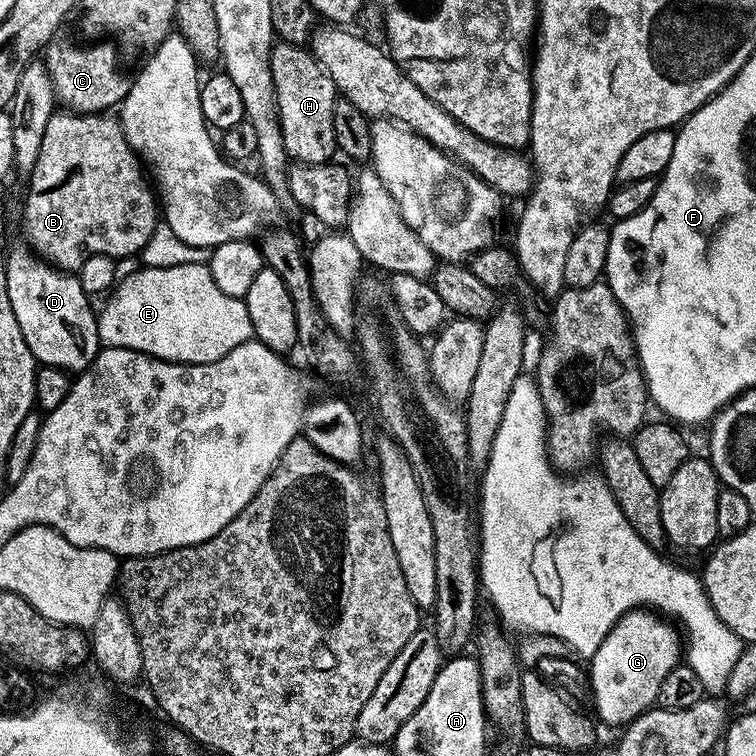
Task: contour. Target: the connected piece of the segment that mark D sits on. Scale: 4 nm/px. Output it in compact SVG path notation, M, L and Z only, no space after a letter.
M24 248L7 253L5 268L10 306L14 306L14 318L18 318L18 326L22 326L22 338L26 338L26 346L30 346L40 364L79 374L92 365L92 359L102 347L96 325L97 309L92 309L93 301L88 292L82 290L79 275L69 274Z

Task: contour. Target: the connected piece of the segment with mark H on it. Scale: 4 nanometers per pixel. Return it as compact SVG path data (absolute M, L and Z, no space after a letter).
M277 43L272 50L271 62L272 88L276 92L274 112L277 112L275 115L280 126L280 142L284 145L285 153L293 161L302 164L329 163L338 152L334 138L334 102L338 93L330 74L307 47L298 44Z

